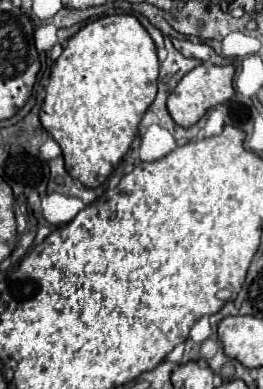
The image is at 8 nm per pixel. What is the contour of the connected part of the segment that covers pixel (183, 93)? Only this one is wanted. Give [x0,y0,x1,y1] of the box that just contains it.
[168,63,234,127]

